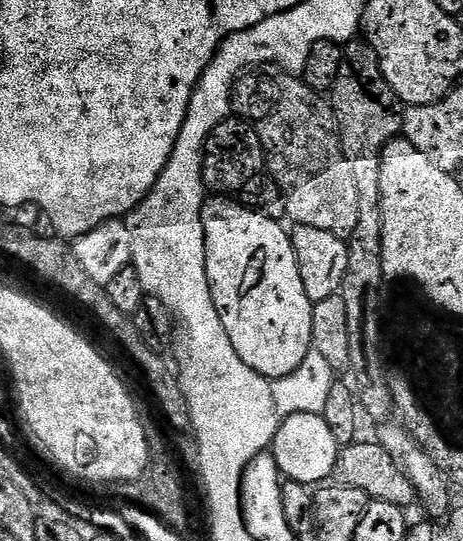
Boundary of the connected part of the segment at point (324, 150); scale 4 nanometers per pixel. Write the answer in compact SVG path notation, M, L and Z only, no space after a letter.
M263 72L259 82L252 76L244 76L237 83L237 110L240 115L246 116L252 123L258 124L259 139L263 145L265 155L265 166L269 171L275 183L281 188L285 196L287 205L286 217L292 218L295 226L308 226L309 228L321 228L321 232L333 232L333 236L344 240L350 239L353 228L357 228L357 184L353 181L353 167L349 160L343 156L343 145L339 142L339 125L335 123L335 111L331 109L331 103L324 95L318 94L313 88L309 88L302 77L296 76L290 72Z

